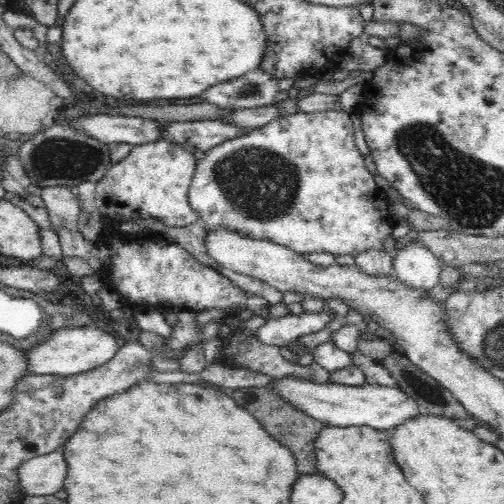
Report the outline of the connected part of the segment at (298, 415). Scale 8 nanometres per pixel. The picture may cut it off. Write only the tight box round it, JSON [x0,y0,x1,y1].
[229,386,328,475]

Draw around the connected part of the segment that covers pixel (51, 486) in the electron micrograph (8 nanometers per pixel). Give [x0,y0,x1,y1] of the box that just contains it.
[17,451,68,496]

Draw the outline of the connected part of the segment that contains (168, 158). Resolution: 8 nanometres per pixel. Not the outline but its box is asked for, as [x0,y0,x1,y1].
[96,140,199,227]

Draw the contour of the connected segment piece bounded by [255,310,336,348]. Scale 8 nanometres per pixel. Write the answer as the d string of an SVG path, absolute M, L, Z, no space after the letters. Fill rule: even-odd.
M325 310L319 313L303 312L299 316L290 313L278 319L268 318L266 324L255 332L255 338L264 344L284 348L290 341L296 340L299 336L322 330L335 317L334 312Z

